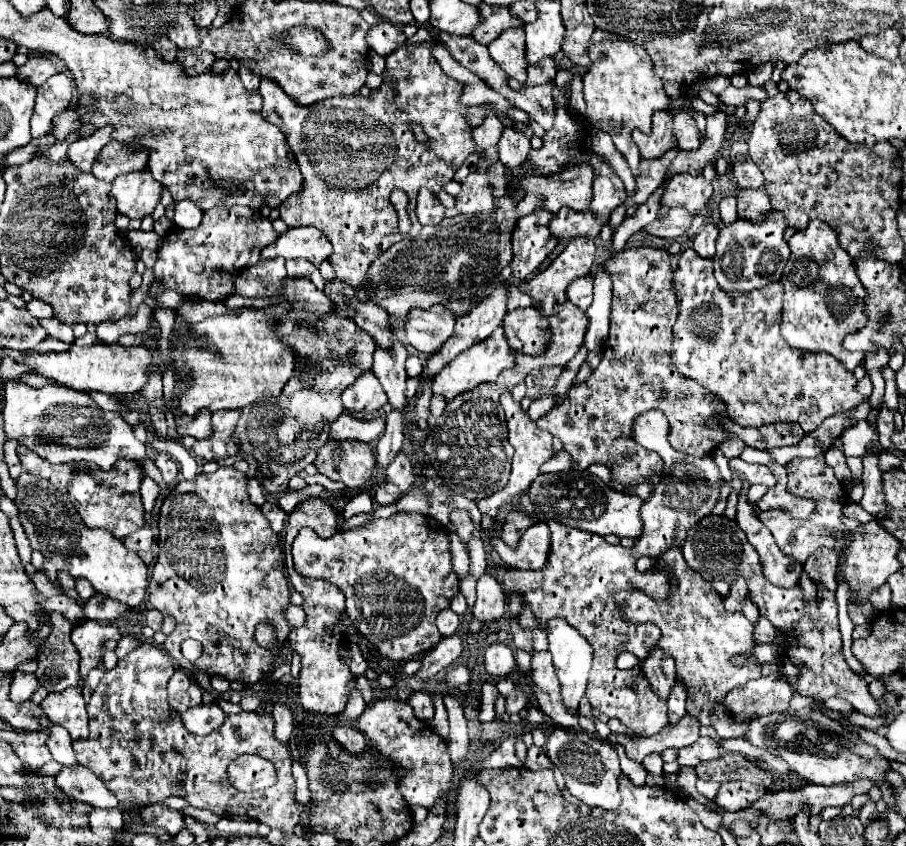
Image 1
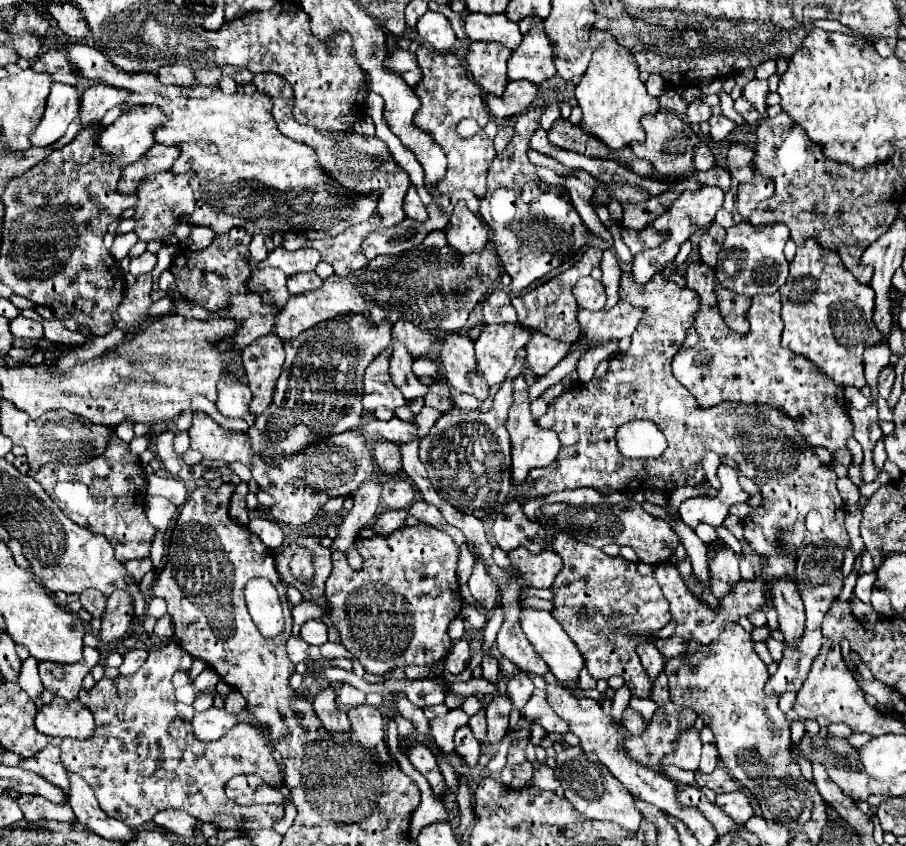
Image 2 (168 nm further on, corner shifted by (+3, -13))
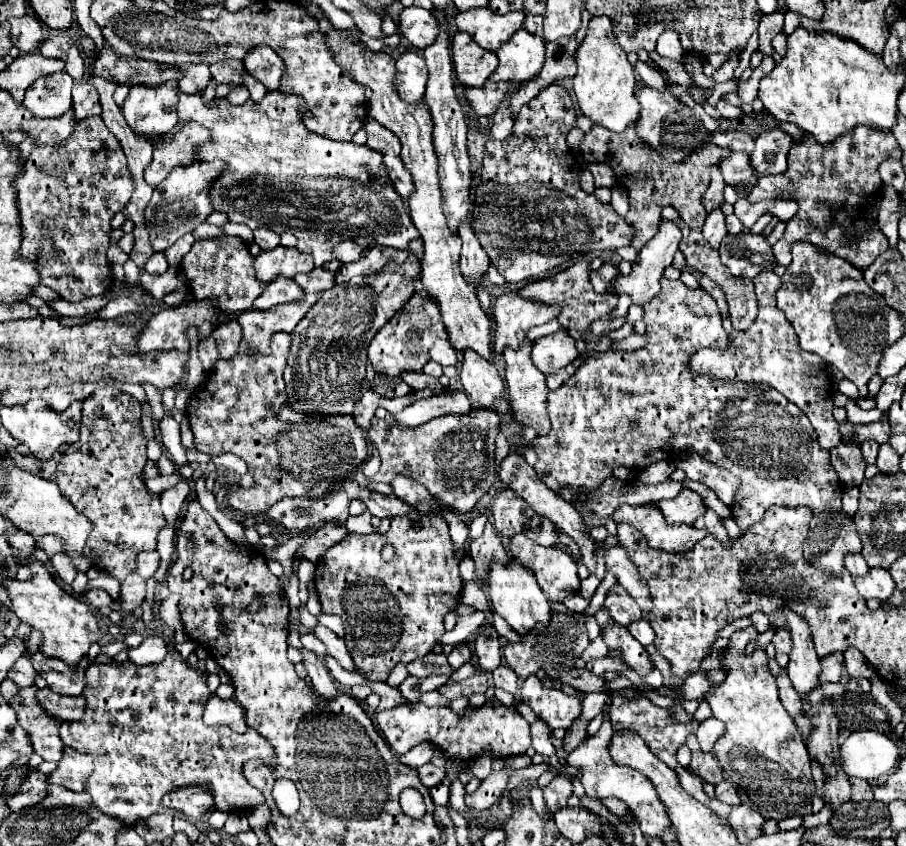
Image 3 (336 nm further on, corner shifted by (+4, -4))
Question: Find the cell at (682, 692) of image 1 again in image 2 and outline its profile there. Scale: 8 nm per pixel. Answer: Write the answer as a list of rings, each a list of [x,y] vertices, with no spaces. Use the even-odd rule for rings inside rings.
[[[662,672],[662,676],[658,676],[658,680],[654,680],[654,702],[658,706],[666,706],[670,702],[670,688],[668,688],[668,678]]]

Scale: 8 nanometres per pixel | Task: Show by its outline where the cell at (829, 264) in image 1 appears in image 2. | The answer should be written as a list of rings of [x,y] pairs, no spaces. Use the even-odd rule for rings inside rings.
[[[808,238],[804,246],[800,246],[790,262],[790,276],[786,284],[780,288],[782,294],[782,346],[790,348],[794,354],[806,356],[812,364],[830,380],[842,386],[856,386],[862,388],[866,384],[862,372],[862,348],[866,344],[874,344],[880,336],[874,328],[872,314],[874,314],[874,290],[866,284],[860,284],[850,272],[846,272],[838,252],[830,248],[822,248],[814,238]]]

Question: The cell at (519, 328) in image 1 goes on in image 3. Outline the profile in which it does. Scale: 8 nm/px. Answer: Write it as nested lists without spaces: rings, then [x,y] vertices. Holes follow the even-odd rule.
[[[559,331],[547,337],[541,337],[533,343],[533,363],[543,375],[551,375],[563,367],[567,367],[573,359],[579,357],[575,347],[575,337],[567,331]]]

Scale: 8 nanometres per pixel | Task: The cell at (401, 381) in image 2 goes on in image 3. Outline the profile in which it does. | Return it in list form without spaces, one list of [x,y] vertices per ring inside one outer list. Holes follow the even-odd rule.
[[[405,373],[405,375],[401,375],[401,379],[411,387],[411,389],[415,389],[415,391],[423,391],[423,389],[429,389],[429,391],[443,391],[443,385],[437,381],[437,379],[433,379],[433,377],[429,377],[429,375],[413,375],[413,373]]]

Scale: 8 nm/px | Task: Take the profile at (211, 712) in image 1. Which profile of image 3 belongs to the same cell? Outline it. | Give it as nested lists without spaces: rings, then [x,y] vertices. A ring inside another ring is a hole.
[[[217,695],[209,699],[203,713],[205,724],[211,727],[227,726],[233,727],[233,731],[244,733],[247,729],[244,709],[235,703],[233,699],[223,701]]]

